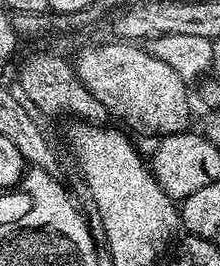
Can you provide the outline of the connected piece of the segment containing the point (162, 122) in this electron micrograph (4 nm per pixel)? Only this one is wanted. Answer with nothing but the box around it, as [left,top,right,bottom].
[74,40,190,137]

